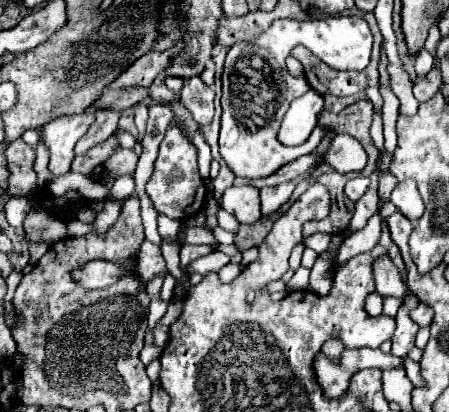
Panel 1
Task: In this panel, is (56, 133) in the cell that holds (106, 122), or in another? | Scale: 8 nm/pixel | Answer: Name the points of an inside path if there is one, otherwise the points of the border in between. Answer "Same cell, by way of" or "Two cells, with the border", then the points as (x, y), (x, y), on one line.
Two cells, with the border (75, 156), (76, 143), (86, 134), (86, 131), (88, 131), (89, 126), (93, 123), (93, 118), (95, 118), (94, 112)

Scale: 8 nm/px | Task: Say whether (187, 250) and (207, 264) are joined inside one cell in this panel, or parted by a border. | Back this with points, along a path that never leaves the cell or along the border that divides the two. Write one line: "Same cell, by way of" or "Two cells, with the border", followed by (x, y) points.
Two cells, with the border (189, 266), (190, 263), (192, 263), (192, 261), (195, 261), (196, 259)

